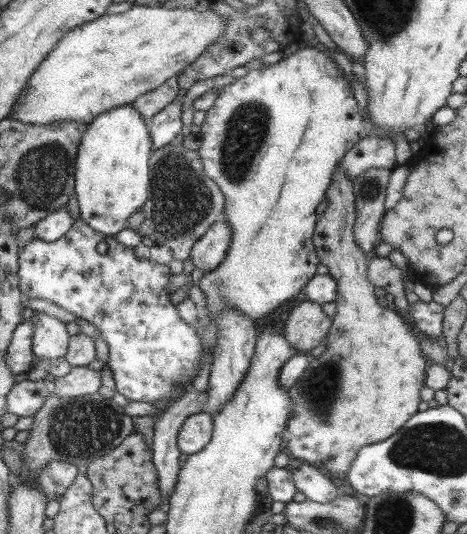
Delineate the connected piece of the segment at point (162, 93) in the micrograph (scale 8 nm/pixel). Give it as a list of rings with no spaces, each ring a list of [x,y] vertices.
[[[178,75],[169,78],[162,86],[140,95],[134,102],[131,102],[131,105],[140,112],[146,121],[176,99],[179,90]]]

